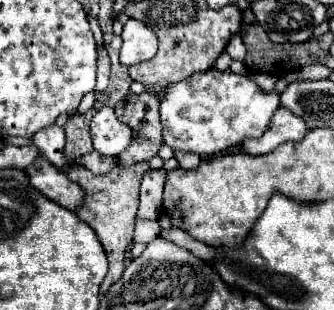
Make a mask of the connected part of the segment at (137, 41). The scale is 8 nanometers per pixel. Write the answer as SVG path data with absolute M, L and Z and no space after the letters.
M128 20L124 24L122 30L122 50L120 50L120 62L124 66L132 66L138 62L144 62L148 58L152 58L158 50L158 38L154 36L154 32L144 26L138 20Z

